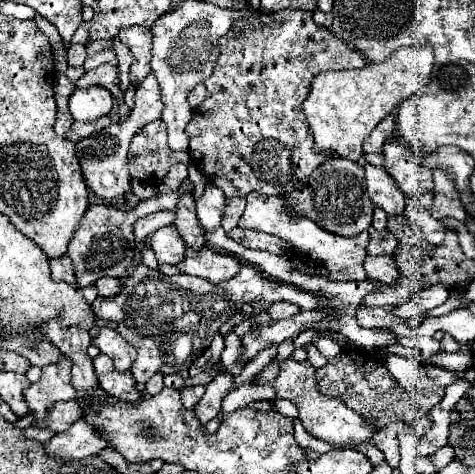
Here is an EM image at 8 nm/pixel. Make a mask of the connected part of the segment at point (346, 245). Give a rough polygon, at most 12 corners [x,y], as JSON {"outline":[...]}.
{"outline":[[246,197],[242,229],[288,241],[330,281],[364,281],[368,233],[340,237],[280,197]]}

